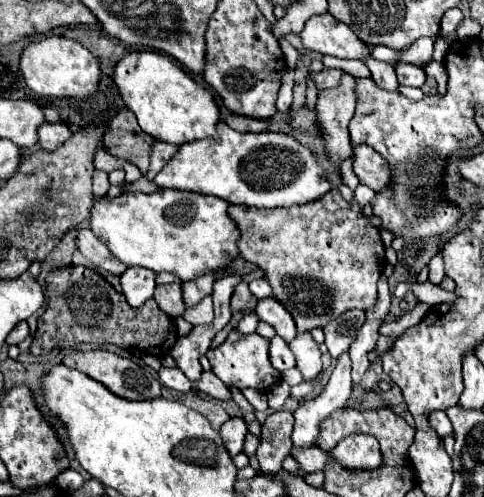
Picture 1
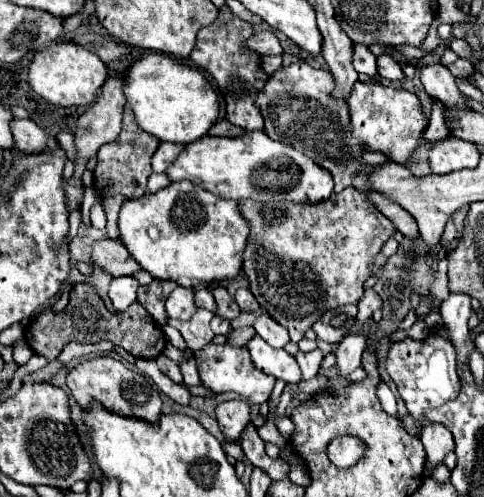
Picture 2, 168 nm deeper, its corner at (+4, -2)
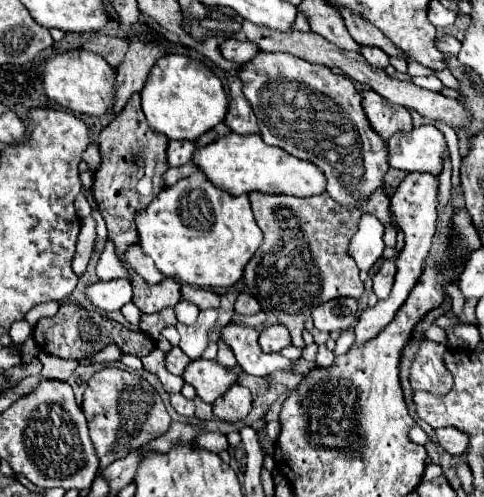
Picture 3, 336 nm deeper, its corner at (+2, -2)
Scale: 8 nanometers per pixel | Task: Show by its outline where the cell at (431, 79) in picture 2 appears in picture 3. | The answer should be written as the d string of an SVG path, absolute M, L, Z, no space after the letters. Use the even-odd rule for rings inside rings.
M340 9L342 17L344 17L344 23L346 23L346 29L350 31L350 35L360 43L360 45L366 45L366 47L378 47L382 49L386 55L390 57L398 57L398 59L404 59L404 61L410 61L406 59L406 55L402 55L398 51L398 47L394 47L394 43L390 43L390 39L386 39L382 35L382 31L378 31L376 27L372 27L368 21L364 21L360 15L348 11L348 9Z

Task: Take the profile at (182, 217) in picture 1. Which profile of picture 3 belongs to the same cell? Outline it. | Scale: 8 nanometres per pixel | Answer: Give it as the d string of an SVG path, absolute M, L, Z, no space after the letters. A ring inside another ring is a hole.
M202 171L162 189L156 199L136 215L138 245L154 259L164 277L194 287L232 287L262 243L248 195L230 195L214 187Z

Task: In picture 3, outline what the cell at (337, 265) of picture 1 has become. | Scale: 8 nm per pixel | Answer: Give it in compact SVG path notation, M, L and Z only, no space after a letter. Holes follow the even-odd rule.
M382 187L360 201L358 207L340 205L330 199L328 193L306 199L264 193L250 193L248 197L256 223L264 233L264 243L256 249L254 257L244 269L246 285L262 309L276 315L278 323L288 327L292 345L304 347L304 321L312 315L314 307L338 297L360 299L364 295L360 269L350 257L348 247L358 231L360 217L366 213L376 215L382 225L398 231L398 227L392 223L390 199Z

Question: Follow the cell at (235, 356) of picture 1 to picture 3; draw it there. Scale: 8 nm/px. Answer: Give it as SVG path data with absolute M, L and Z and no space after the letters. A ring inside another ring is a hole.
M196 359L190 361L184 371L184 381L190 383L198 397L206 403L214 403L230 385L238 383L238 375L242 375L242 367L224 367L216 359Z

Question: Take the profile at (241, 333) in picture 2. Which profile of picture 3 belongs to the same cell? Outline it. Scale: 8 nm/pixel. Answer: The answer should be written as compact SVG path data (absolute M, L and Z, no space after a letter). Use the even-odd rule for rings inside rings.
M218 341L218 363L220 365L226 365L226 367L234 367L236 365L236 359L234 359L234 353L230 351L230 347L226 347L226 343Z

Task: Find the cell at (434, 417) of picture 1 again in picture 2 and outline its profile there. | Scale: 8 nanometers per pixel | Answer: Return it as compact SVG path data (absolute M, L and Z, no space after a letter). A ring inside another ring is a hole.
M440 423L422 427L420 441L422 441L422 445L426 449L426 455L428 455L426 473L430 473L434 467L438 467L442 463L442 459L450 451L454 451L454 437L452 437L452 433Z

